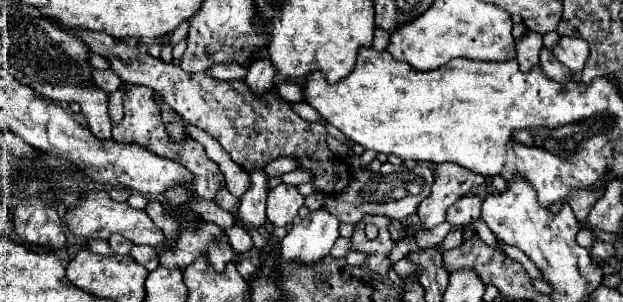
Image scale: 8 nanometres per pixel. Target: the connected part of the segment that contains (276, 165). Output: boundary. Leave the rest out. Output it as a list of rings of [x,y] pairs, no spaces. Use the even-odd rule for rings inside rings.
[[[281,156],[281,158],[275,158],[273,162],[269,162],[269,164],[265,166],[265,174],[267,174],[269,178],[279,178],[279,176],[283,176],[283,174],[287,174],[287,172],[293,172],[295,168],[297,168],[295,158]]]

